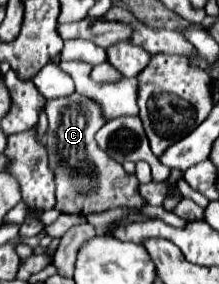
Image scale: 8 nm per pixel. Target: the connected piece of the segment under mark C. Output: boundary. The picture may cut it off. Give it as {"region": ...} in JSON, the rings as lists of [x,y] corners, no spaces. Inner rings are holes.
{"region":[[[72,93],[64,99],[50,99],[46,105],[48,131],[46,131],[46,151],[48,163],[56,177],[56,205],[58,211],[74,211],[74,215],[90,215],[98,211],[108,211],[120,205],[140,207],[144,199],[138,195],[138,179],[124,171],[120,163],[106,157],[94,141],[94,133],[104,125],[100,107]]]}

